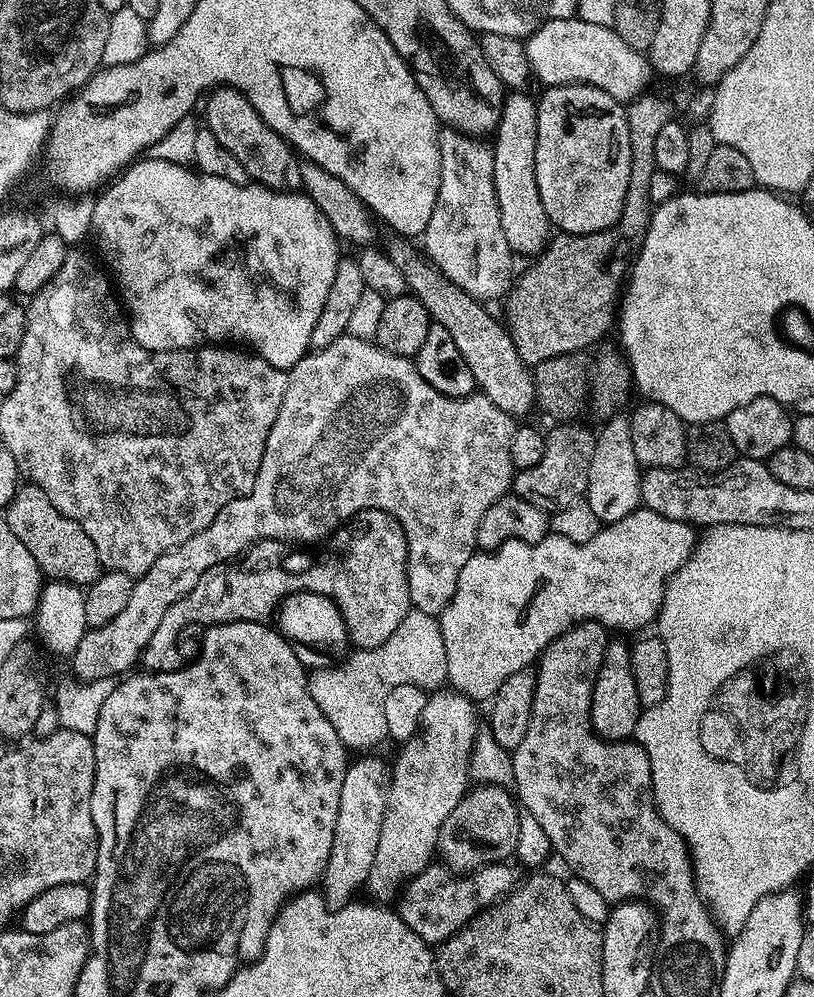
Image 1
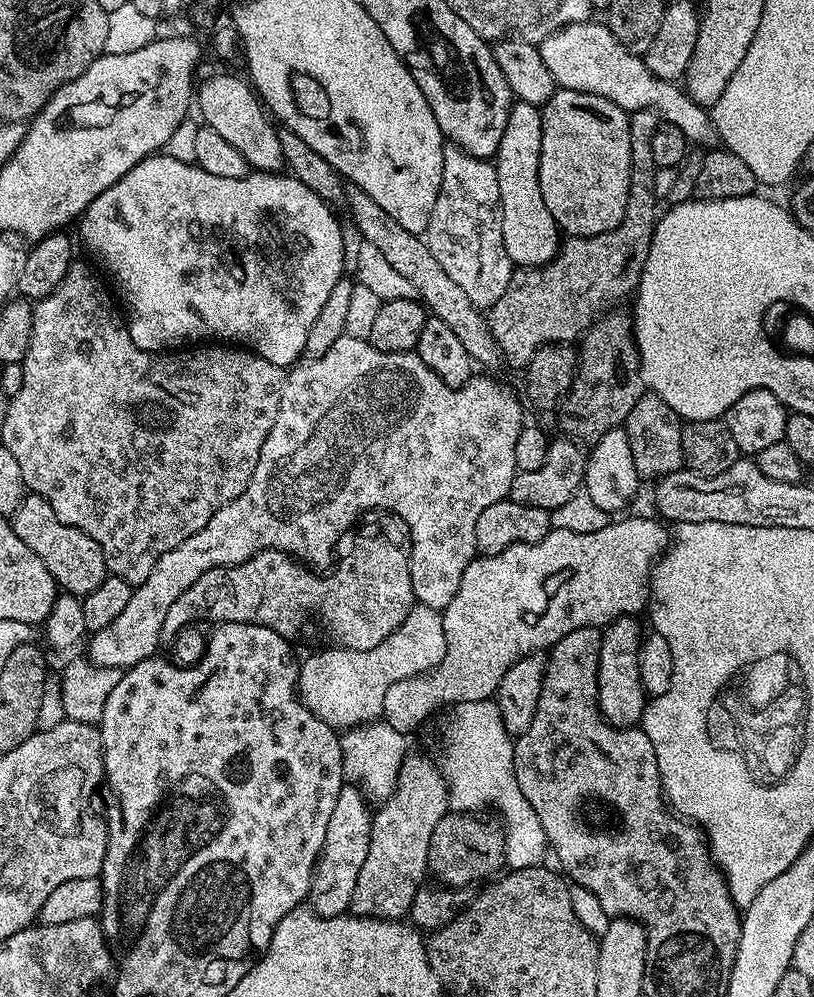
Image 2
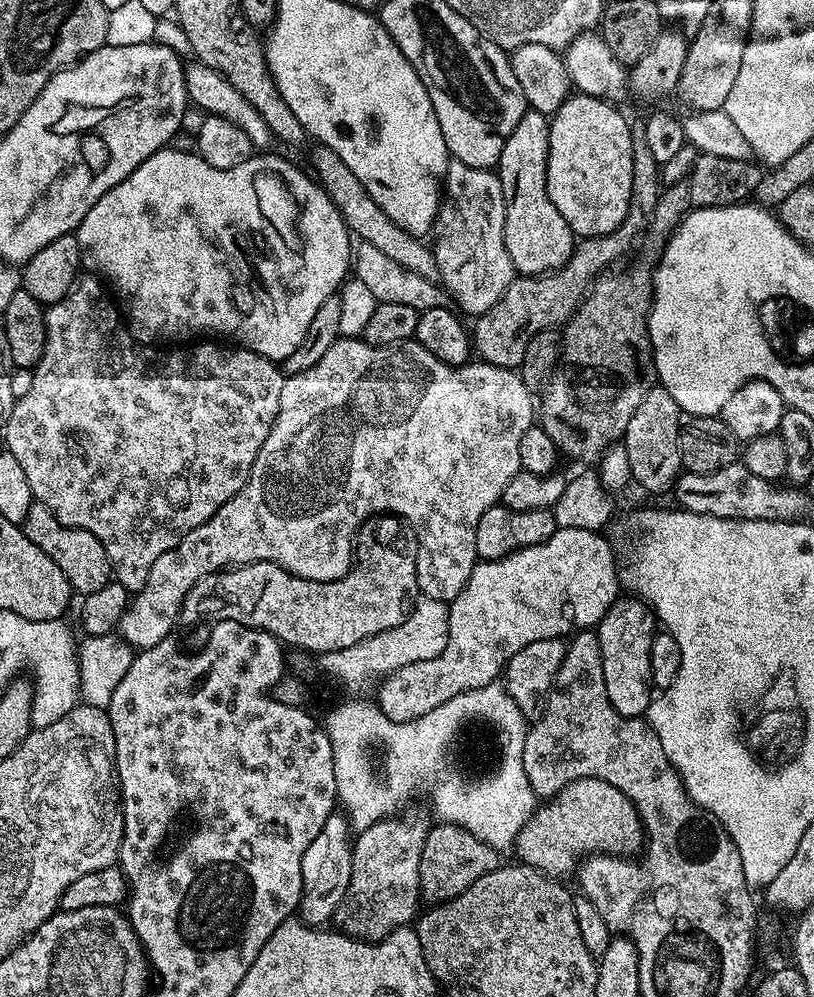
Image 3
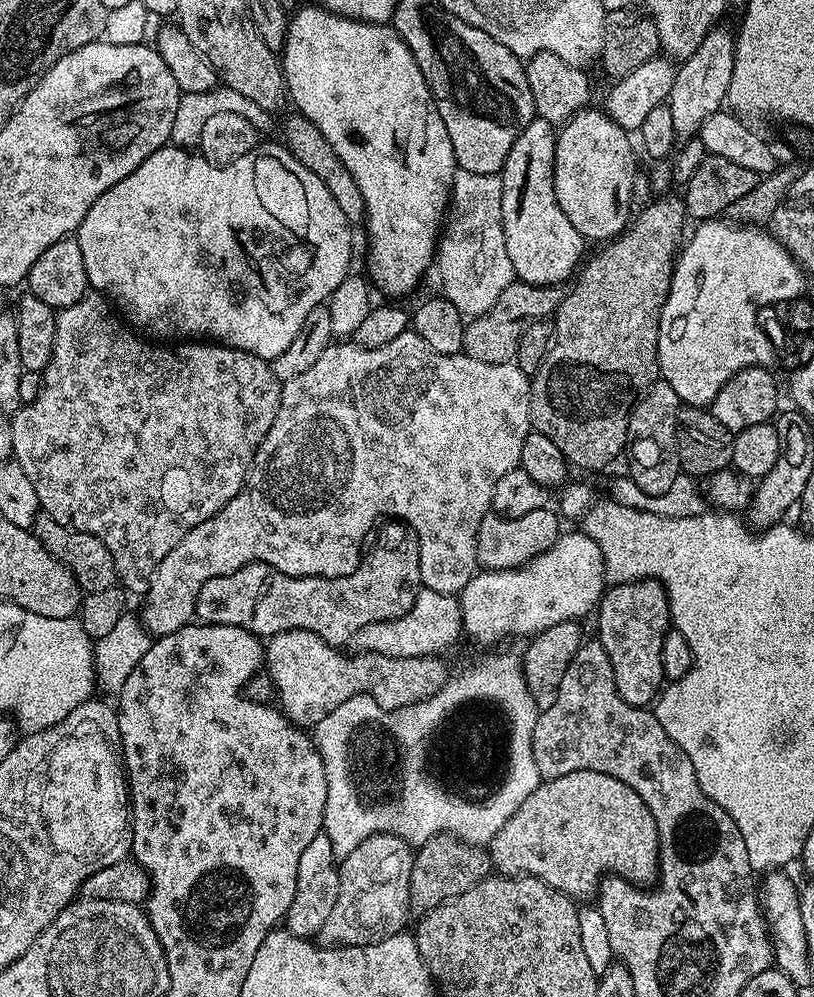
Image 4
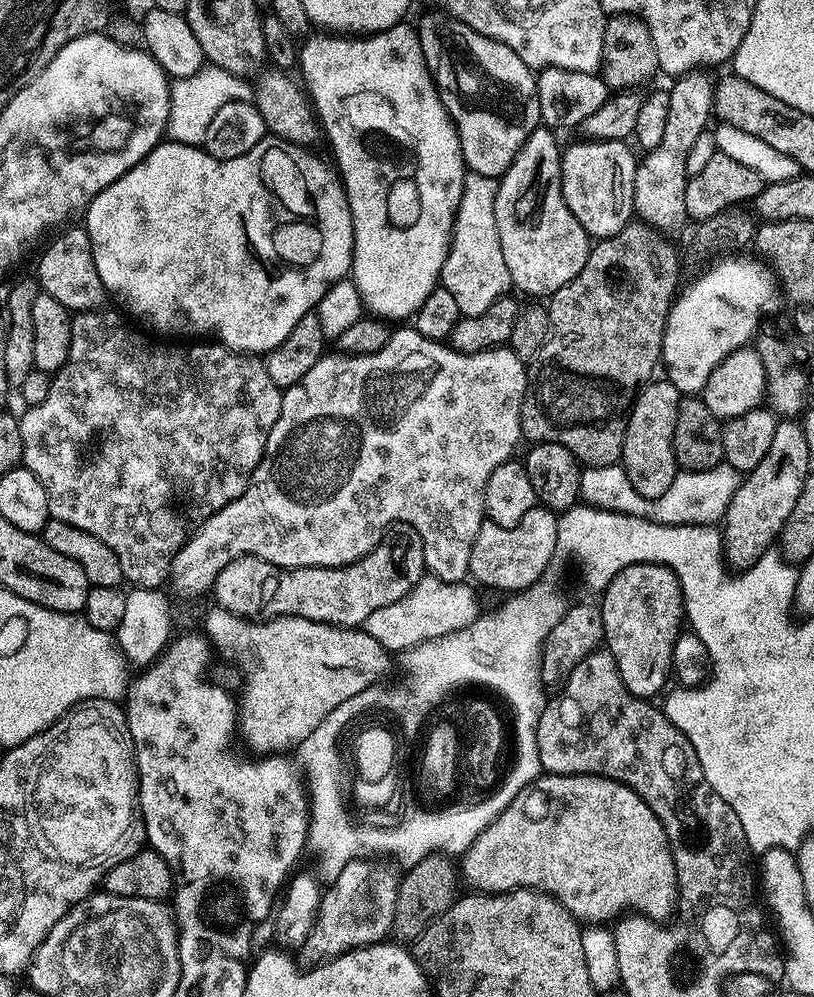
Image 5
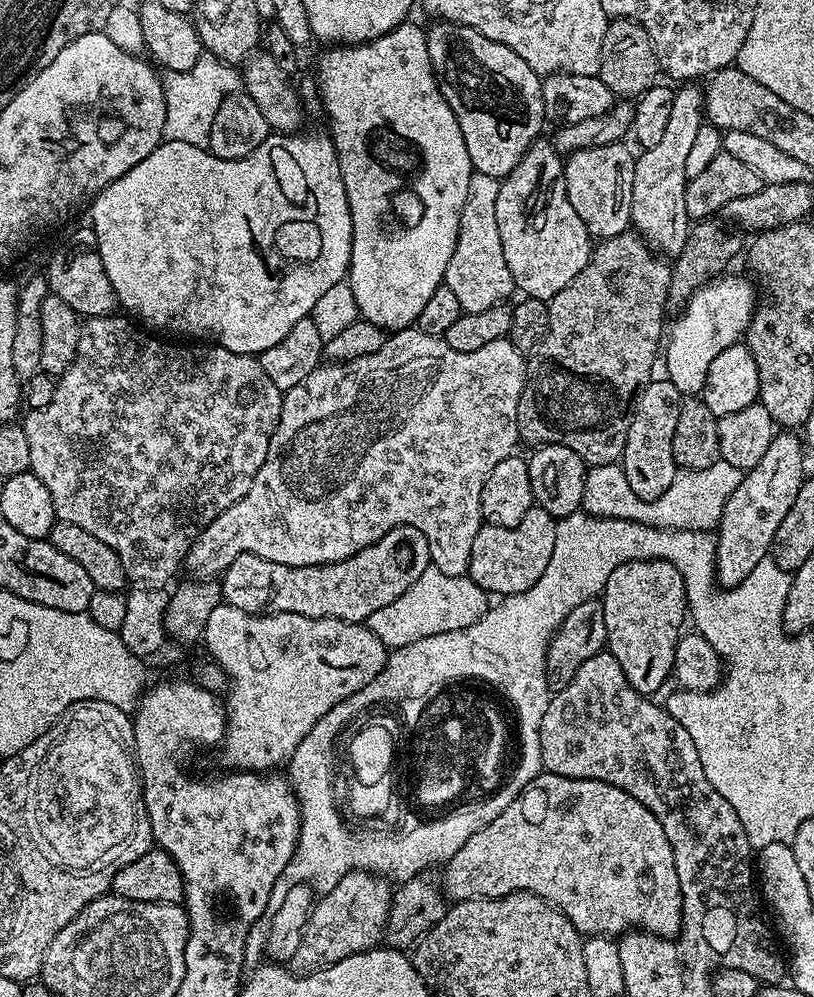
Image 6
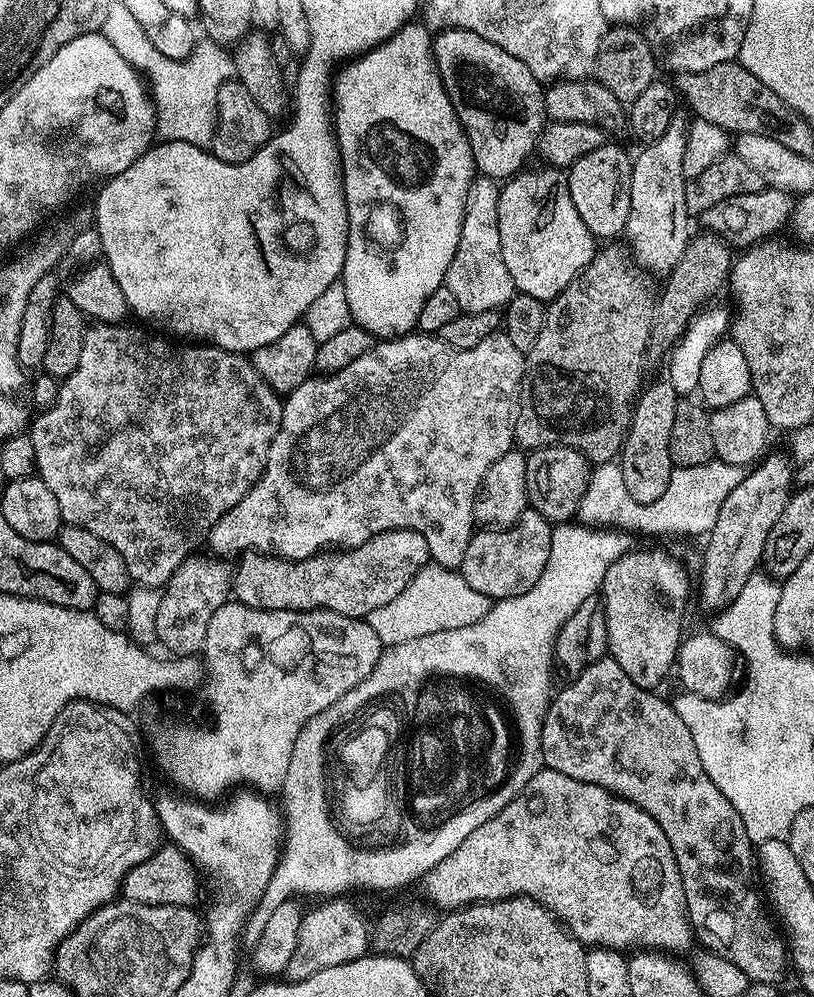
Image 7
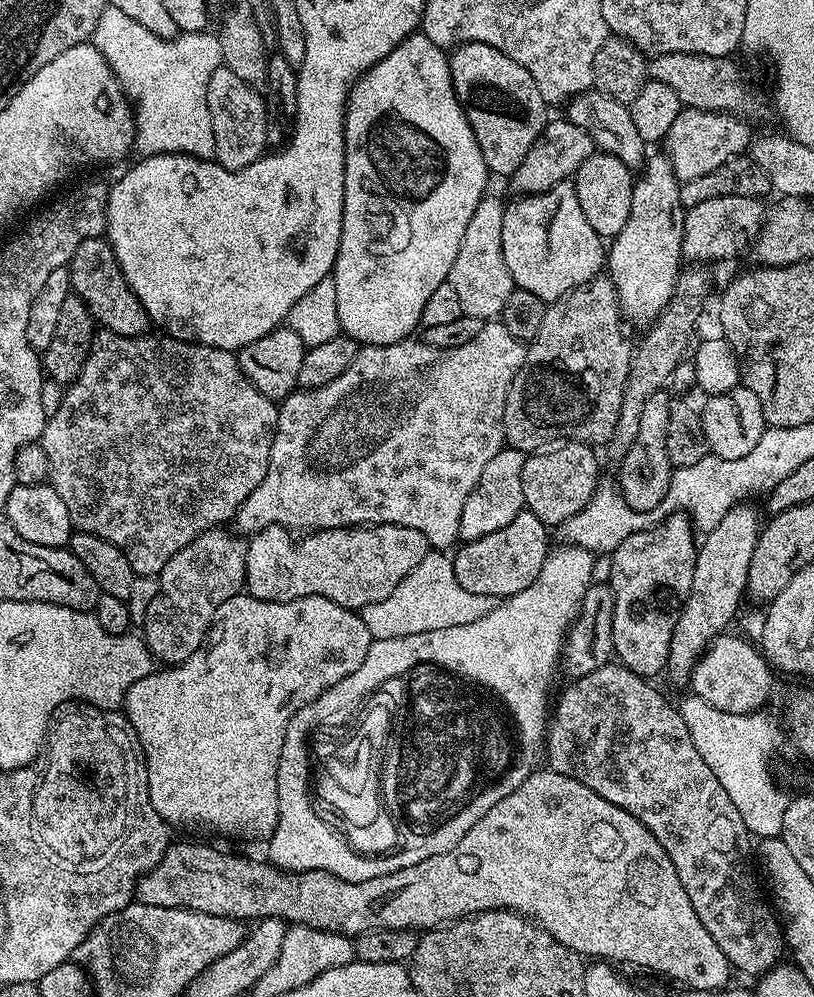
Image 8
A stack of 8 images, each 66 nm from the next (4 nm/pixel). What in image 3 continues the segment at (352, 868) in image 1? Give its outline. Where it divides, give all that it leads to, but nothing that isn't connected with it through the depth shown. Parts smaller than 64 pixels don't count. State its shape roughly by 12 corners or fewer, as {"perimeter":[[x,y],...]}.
{"perimeter":[[326,818],[302,854],[299,919],[324,926],[350,886],[354,832]]}

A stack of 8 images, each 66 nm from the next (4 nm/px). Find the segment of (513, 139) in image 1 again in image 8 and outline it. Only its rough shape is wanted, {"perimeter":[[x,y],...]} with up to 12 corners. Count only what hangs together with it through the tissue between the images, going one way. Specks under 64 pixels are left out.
{"perimeter":[[572,180],[513,201],[502,254],[551,302],[601,275]]}

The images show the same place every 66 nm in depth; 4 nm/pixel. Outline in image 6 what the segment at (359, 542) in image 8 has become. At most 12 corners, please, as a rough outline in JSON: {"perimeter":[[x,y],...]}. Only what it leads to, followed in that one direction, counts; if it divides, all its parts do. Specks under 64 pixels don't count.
{"perimeter":[[386,533],[305,568],[244,552],[222,600],[257,614],[364,622],[428,567],[430,546]]}

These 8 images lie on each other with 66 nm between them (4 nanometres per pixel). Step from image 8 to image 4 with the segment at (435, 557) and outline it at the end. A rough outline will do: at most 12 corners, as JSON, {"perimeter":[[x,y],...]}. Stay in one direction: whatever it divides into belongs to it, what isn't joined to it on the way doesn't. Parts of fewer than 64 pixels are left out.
{"perimeter":[[421,587],[397,620],[353,636],[361,652],[439,657],[462,633],[456,596]]}

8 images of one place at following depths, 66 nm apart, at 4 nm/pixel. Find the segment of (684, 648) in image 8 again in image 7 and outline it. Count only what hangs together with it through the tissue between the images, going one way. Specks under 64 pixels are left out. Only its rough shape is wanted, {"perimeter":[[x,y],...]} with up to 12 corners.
{"perimeter":[[787,455],[765,457],[707,533],[700,604],[723,610],[764,559],[794,491]]}

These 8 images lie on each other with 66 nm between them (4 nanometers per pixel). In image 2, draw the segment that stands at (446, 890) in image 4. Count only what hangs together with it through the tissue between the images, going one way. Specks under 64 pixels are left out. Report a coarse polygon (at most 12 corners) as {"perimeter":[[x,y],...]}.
{"perimeter":[[452,810],[434,826],[428,870],[464,890],[505,867],[504,832]]}

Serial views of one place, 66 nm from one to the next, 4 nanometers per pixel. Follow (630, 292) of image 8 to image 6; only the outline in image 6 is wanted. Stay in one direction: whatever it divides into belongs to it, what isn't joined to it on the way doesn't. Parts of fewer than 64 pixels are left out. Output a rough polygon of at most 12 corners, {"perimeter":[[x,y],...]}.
{"perimeter":[[675,89],[662,139],[635,157],[631,227],[657,253],[686,246],[686,154],[706,120]]}

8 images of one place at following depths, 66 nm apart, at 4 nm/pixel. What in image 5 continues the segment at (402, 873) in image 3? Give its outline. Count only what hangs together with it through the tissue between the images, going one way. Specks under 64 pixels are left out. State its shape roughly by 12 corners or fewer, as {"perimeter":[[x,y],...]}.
{"perimeter":[[350,861],[323,893],[309,965],[381,943],[400,876]]}

